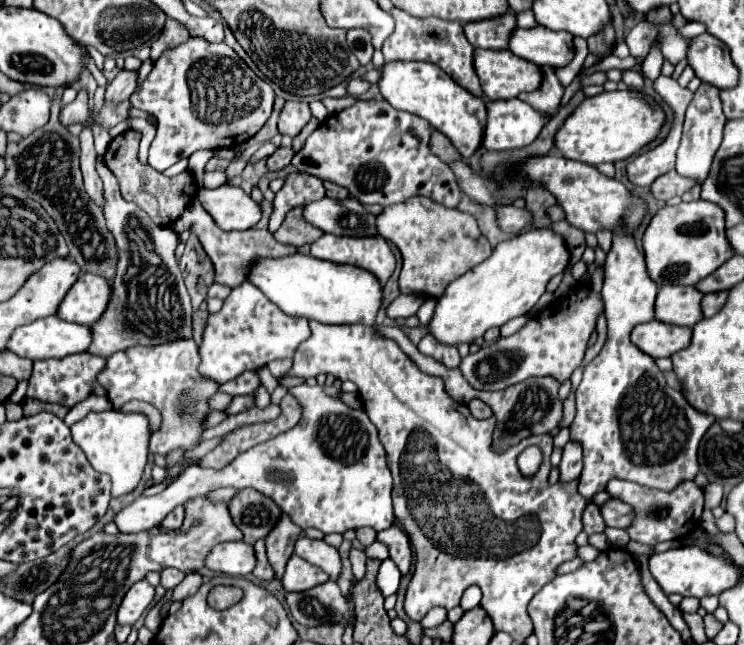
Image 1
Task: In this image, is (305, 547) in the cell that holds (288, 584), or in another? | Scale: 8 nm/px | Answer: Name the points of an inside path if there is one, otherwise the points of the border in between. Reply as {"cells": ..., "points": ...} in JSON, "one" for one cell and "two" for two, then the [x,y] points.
{"cells":"two","points":[[294,555],[300,556],[303,560],[313,564],[313,566],[322,568],[330,576],[330,579]]}

